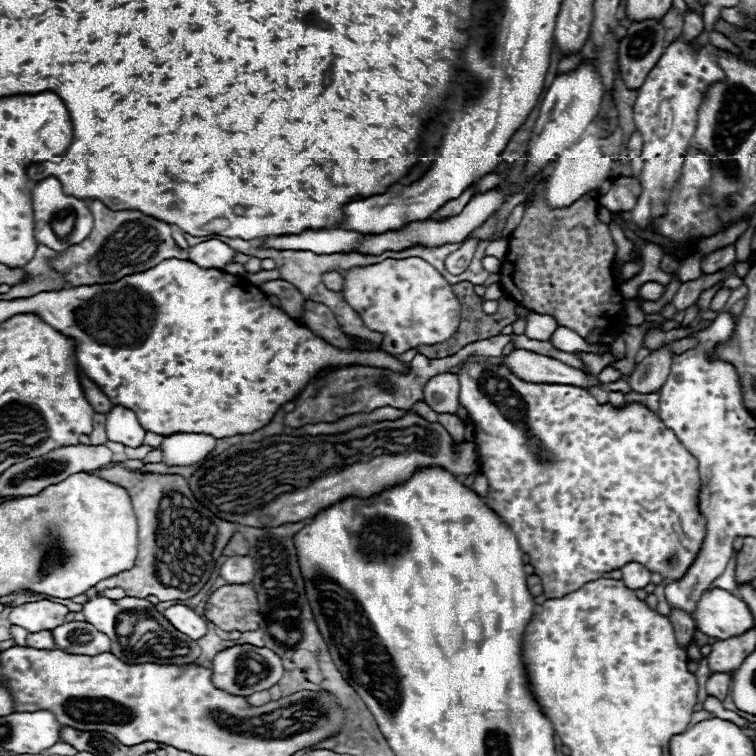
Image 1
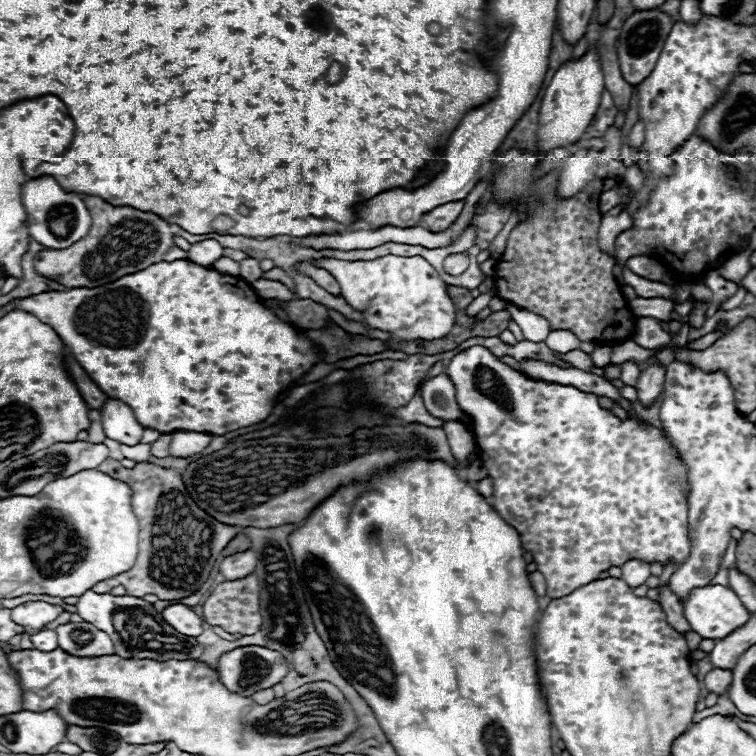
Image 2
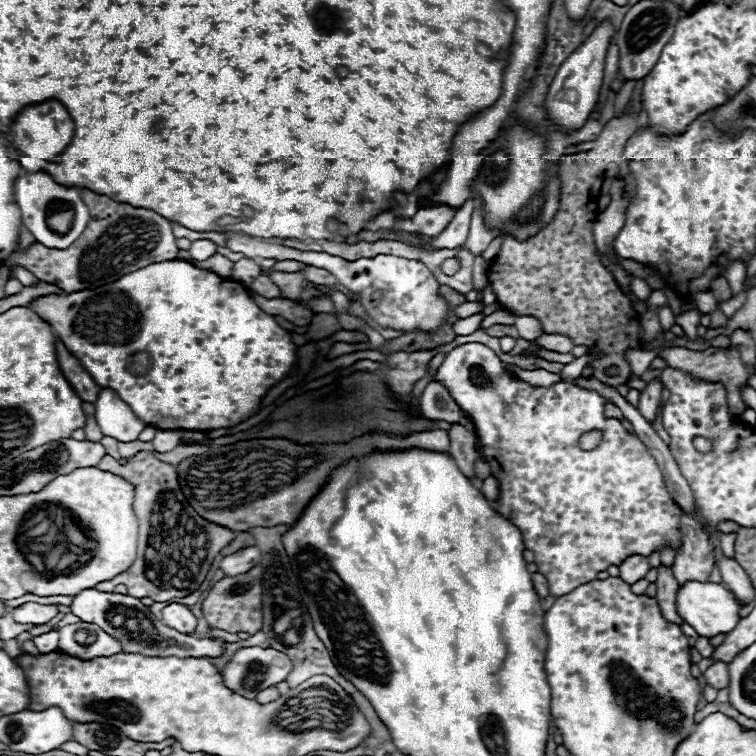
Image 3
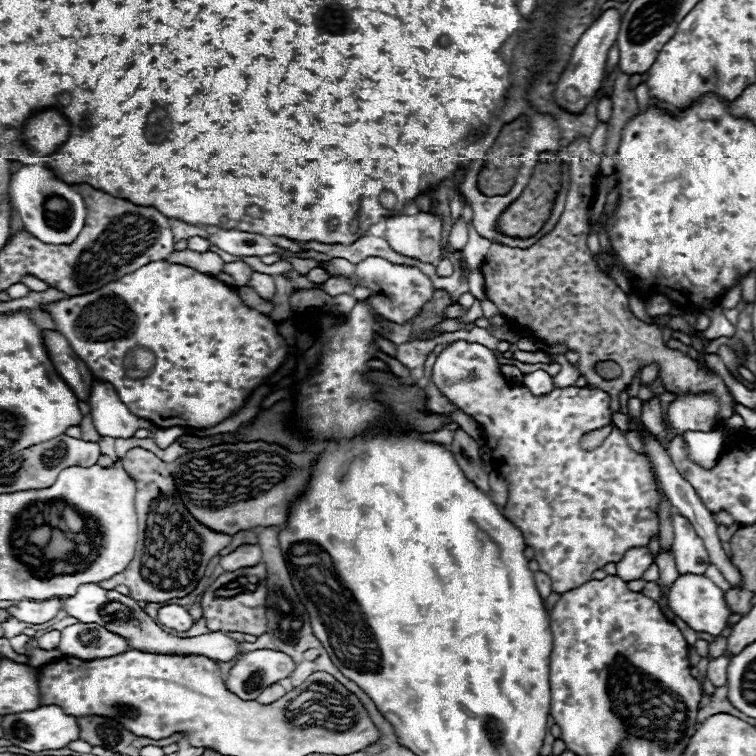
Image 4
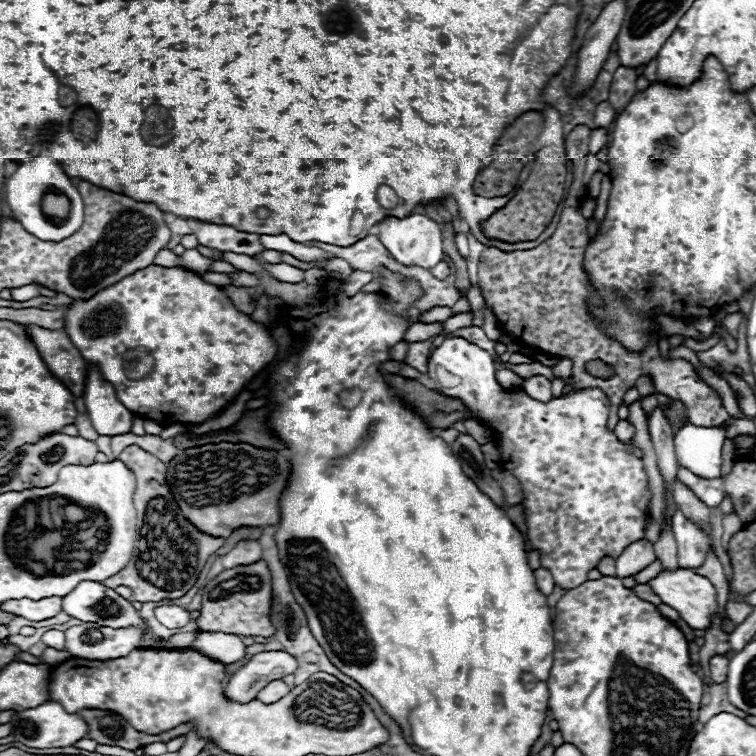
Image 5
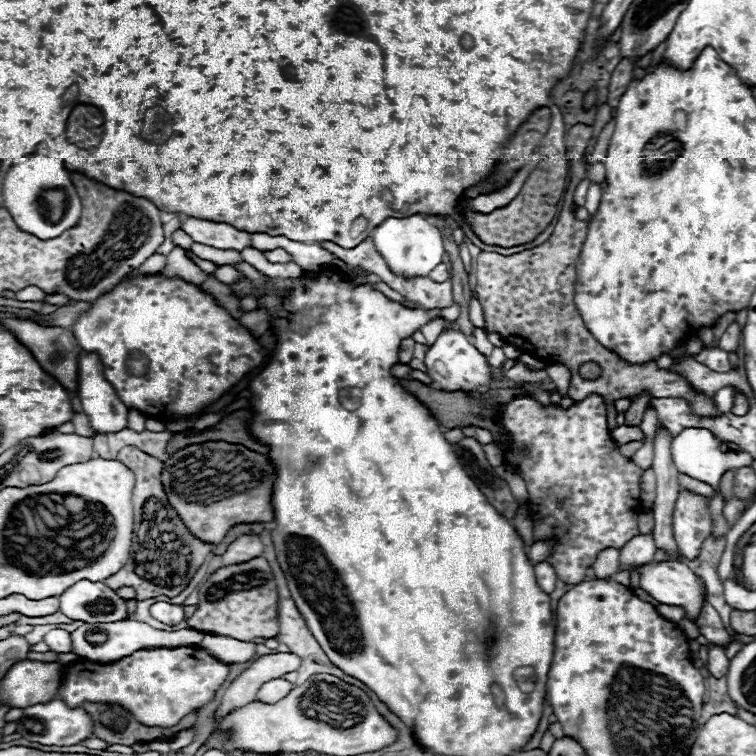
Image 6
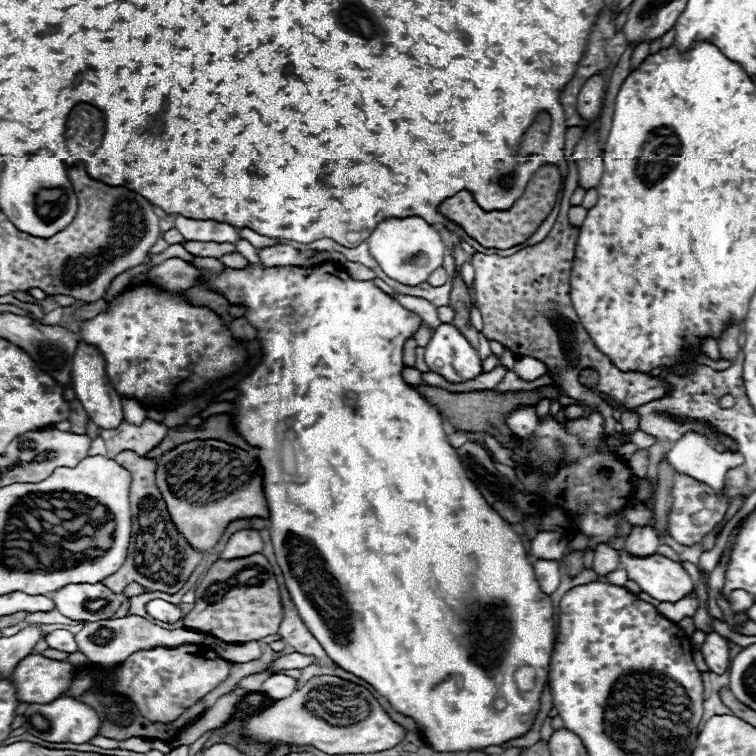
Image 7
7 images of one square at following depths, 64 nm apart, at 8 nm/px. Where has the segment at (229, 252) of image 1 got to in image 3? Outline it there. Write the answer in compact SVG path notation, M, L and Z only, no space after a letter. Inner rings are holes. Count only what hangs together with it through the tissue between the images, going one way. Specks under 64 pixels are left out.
M194 240L192 242L192 246L190 246L190 256L192 256L192 260L208 260L210 256L214 256L216 254L216 244L212 242L212 240Z

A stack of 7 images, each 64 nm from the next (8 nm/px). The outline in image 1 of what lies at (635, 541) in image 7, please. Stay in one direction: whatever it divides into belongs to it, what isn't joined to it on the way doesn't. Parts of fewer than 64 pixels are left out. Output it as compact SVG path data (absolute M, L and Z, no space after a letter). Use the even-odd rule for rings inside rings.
M630 562L628 566L622 568L622 582L630 590L640 590L650 582L650 570L636 562Z

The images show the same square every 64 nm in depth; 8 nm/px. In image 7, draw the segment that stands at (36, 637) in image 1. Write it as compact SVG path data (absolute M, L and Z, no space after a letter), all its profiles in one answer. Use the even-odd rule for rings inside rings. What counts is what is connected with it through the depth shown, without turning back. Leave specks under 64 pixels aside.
M54 630L54 632L46 634L44 640L46 640L48 646L54 648L54 650L60 650L60 652L76 652L74 634L70 634L68 630Z

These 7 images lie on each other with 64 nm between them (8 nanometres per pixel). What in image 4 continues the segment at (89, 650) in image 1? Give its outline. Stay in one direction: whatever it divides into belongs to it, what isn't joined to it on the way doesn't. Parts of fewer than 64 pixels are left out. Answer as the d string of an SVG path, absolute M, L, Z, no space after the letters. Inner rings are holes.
M72 624L62 630L58 650L74 658L108 658L128 650L128 642L96 624Z

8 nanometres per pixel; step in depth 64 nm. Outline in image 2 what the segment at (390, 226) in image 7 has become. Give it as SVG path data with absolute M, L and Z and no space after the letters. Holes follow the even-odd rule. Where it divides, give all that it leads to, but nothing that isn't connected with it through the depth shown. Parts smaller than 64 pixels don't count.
M458 200L458 202L448 202L448 204L442 204L438 206L436 210L424 214L422 222L426 224L426 228L430 232L440 232L440 230L446 230L462 212L464 208L464 202L466 200Z

